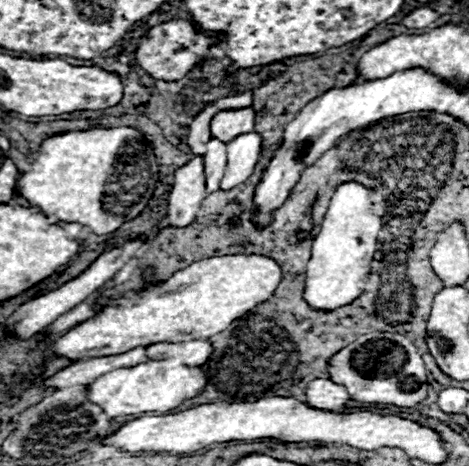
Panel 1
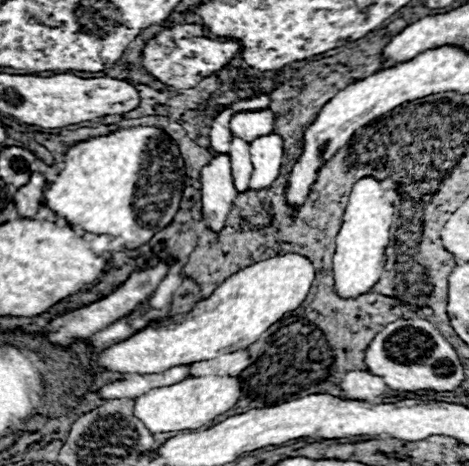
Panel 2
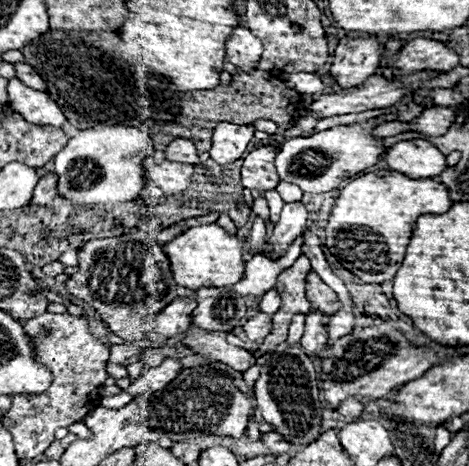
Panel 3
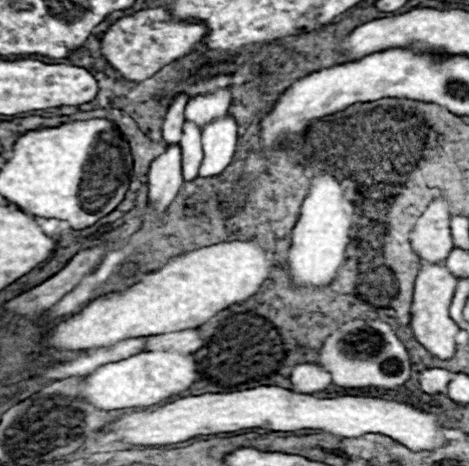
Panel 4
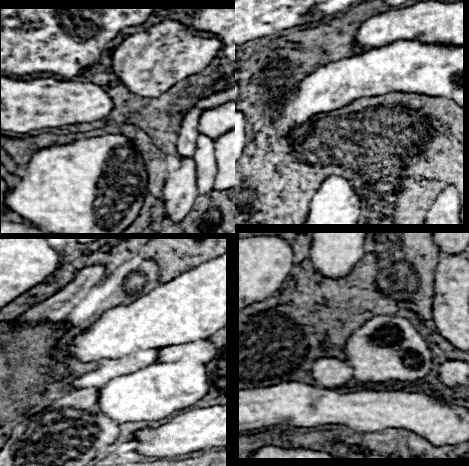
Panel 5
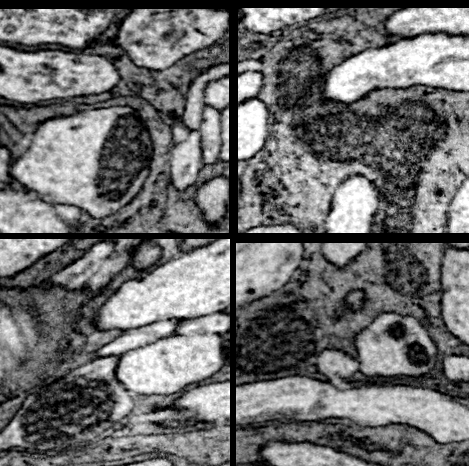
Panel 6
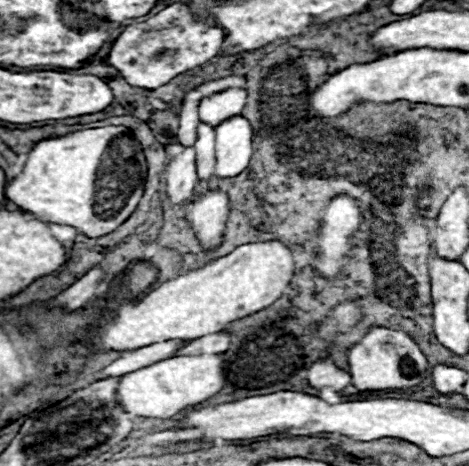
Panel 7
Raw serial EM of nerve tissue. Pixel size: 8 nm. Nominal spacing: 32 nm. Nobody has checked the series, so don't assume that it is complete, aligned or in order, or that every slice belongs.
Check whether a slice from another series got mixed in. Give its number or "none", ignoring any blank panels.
3

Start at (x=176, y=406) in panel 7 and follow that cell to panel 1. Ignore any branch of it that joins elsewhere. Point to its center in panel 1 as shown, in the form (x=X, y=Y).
(x=155, y=386)

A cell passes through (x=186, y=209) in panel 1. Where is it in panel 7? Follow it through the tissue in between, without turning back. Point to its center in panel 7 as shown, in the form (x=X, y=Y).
(x=181, y=173)

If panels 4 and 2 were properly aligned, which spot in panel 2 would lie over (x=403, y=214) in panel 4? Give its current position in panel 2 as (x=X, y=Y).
(x=437, y=211)

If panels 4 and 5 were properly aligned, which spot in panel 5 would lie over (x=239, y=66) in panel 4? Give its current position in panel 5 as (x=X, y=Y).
(x=246, y=63)

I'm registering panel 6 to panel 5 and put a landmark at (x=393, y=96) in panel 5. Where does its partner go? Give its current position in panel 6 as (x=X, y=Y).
(x=415, y=89)

